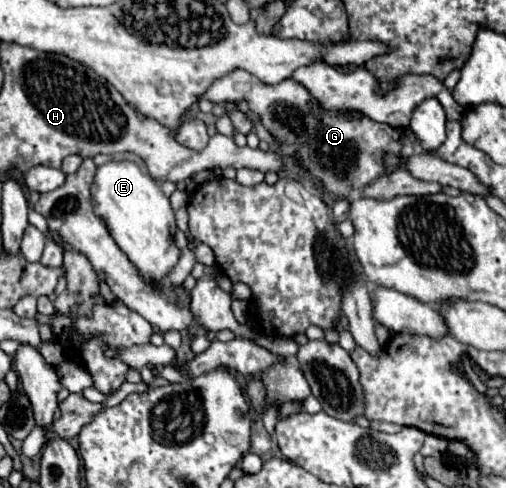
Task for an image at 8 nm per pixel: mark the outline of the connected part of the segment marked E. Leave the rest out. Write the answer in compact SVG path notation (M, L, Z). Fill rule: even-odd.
M111 160L97 168L91 184L91 202L95 214L105 222L113 240L139 268L141 276L145 280L163 280L181 254L173 242L173 234L177 232L175 216L159 182L131 160Z

